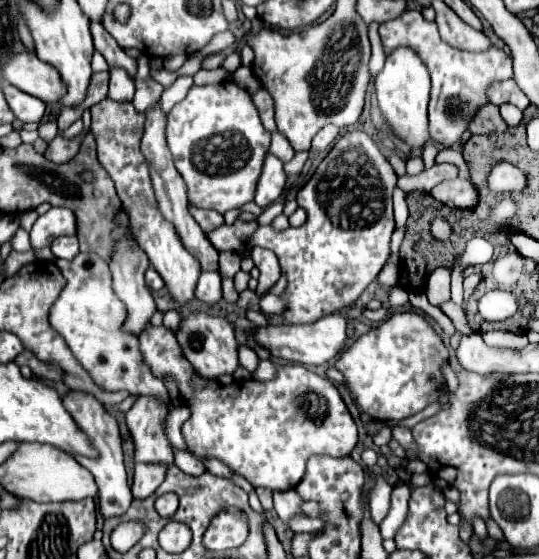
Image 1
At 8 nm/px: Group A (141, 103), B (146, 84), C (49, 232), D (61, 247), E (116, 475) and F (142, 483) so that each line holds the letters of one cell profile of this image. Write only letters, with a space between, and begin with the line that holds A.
A B
C
D
E
F

